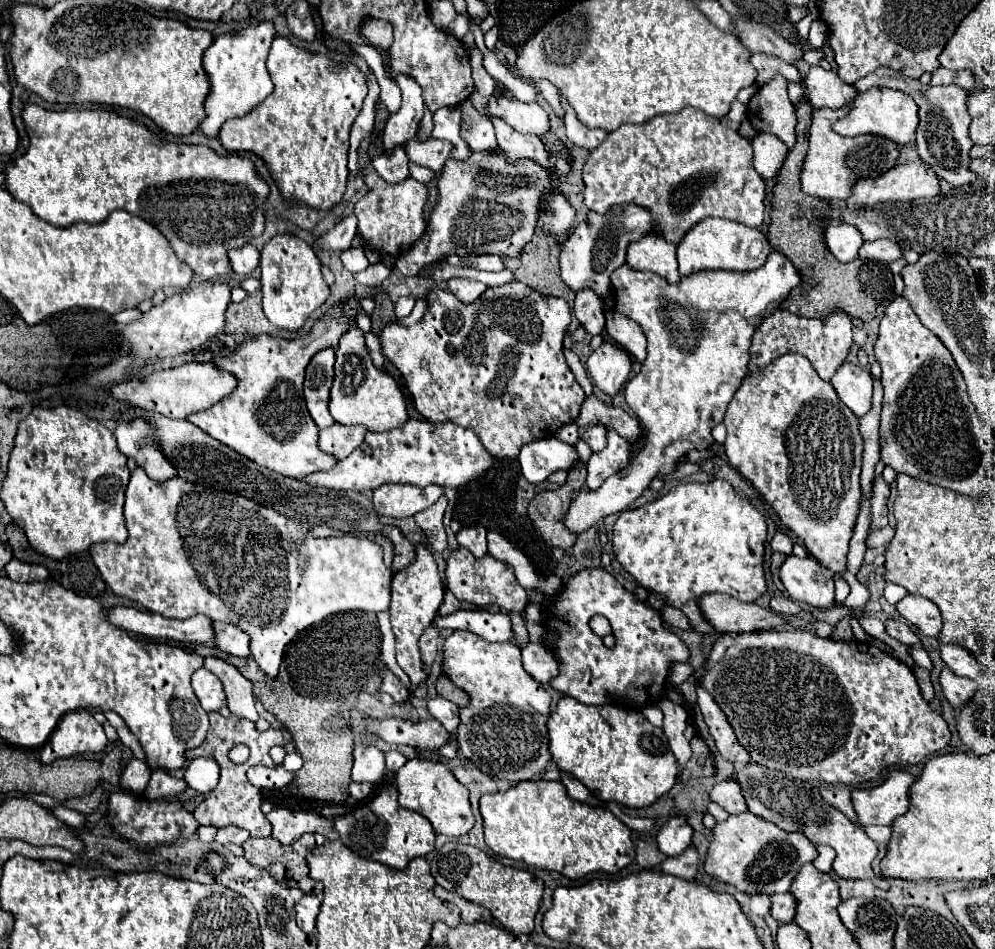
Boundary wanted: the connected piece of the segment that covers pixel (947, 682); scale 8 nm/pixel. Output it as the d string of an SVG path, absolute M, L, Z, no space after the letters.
M943 668L939 680L941 680L941 688L943 688L945 698L951 702L953 708L963 706L973 696L973 692L977 688L977 682L975 680L957 676L949 668Z

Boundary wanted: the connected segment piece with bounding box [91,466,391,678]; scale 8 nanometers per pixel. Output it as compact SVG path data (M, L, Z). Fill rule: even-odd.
M135 468L131 472L131 480L125 492L125 520L127 520L127 530L129 530L129 538L125 544L113 544L113 542L99 542L97 546L91 548L91 556L95 566L99 568L105 584L111 588L113 594L123 596L131 602L137 602L141 606L145 606L151 612L157 612L165 618L175 618L175 620L187 620L189 616L195 614L207 614L211 620L215 622L229 622L239 626L241 630L245 630L251 636L251 648L253 648L253 658L259 664L259 668L269 674L271 678L277 676L279 664L281 664L281 656L285 646L291 642L291 638L309 628L311 624L336 614L339 612L347 612L351 610L360 610L364 612L373 612L377 614L379 610L387 610L389 608L389 586L391 586L391 568L387 568L383 564L383 550L379 544L375 544L373 540L369 540L367 536L355 536L355 534L345 534L345 536L331 536L331 538L313 538L309 534L309 526L307 524L299 524L293 522L291 518L285 518L281 514L277 514L275 510L269 510L267 506L261 506L257 502L251 502L243 496L237 494L225 494L213 488L205 488L201 484L193 484L193 482L185 482L183 478L173 478L173 480L165 480L165 482L155 482L153 478L147 476L147 472L143 468Z

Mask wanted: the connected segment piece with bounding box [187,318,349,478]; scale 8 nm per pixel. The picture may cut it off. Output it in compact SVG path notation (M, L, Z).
M323 318L307 334L307 338L283 340L259 334L241 342L231 354L215 356L213 364L219 370L231 372L237 378L237 386L211 408L189 414L187 420L245 458L283 476L305 478L333 468L337 458L321 452L317 446L319 428L305 406L303 372L313 354L327 346L335 348L345 330L349 330L349 324L337 324Z

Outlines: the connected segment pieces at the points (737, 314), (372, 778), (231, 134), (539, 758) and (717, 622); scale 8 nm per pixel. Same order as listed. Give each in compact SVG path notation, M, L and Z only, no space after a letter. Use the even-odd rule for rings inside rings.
M773 250L771 254L769 254L769 258L767 258L767 262L761 266L761 268L757 268L757 270L751 270L751 272L713 272L713 270L709 270L709 272L699 272L699 274L691 274L689 278L681 278L681 282L679 282L679 286L667 286L667 282L661 282L661 278L657 278L655 274L637 274L635 270L629 270L629 266L621 266L621 268L617 268L613 274L611 274L611 286L613 286L613 296L617 298L617 306L615 306L615 310L619 308L619 312L621 314L625 314L625 316L629 316L629 318L635 318L635 322L637 324L641 324L641 328L643 328L643 332L645 332L645 336L647 336L647 358L645 358L645 366L641 368L641 372L633 378L633 380L629 380L627 382L627 386L625 386L625 400L627 400L627 406L639 416L639 422L641 422L641 428L645 430L645 434L643 434L643 446L639 446L639 444L633 444L633 448L631 448L631 462L629 462L629 466L623 470L623 472L617 472L617 474L613 474L611 478L607 478L607 482L601 486L601 488L597 488L597 490L589 490L589 494L577 494L575 496L575 500L571 502L571 506L569 506L569 510L567 510L567 514L565 514L565 526L567 526L567 530L571 530L573 534L583 534L585 530L589 530L593 524L597 524L599 520L603 520L605 516L611 516L611 514L617 514L617 512L623 512L623 510L627 510L627 506L631 506L641 494L643 494L643 490L649 486L649 482L657 476L657 474L669 474L669 472L673 472L673 468L675 468L675 462L681 458L681 456L685 456L689 450L705 450L705 448L709 448L711 444L713 444L713 438L711 438L711 430L719 424L719 422L723 422L723 418L725 418L725 412L727 412L727 404L731 402L731 398L733 398L733 394L737 392L737 388L741 386L741 382L743 382L743 378L745 378L745 374L747 374L747 370L745 370L745 366L747 366L747 362L749 362L749 346L751 346L751 336L753 336L753 332L755 332L755 328L759 326L759 320L765 316L765 314L773 314L773 310L777 310L779 308L779 304L787 298L787 294L793 290L793 288L797 288L797 286L801 286L801 282L803 282L803 278L801 278L801 272L795 268L795 264L785 256L785 254L781 254L781 252L777 252L777 250Z
M355 744L353 750L353 782L379 782L385 772L385 754L375 746Z
M275 36L271 44L267 70L271 74L275 90L261 104L257 104L249 114L245 114L243 118L235 118L233 126L229 128L221 126L221 132L219 132L221 144L225 142L223 148L231 152L245 150L245 152L255 152L257 156L261 156L267 162L283 198L293 198L301 204L321 208L321 210L331 208L341 202L347 188L349 132L361 110L363 98L367 96L365 74L355 64L341 66L323 54L313 54L303 48L297 48L283 36Z
M455 630L445 640L443 662L449 680L471 694L471 704L461 710L461 726L457 728L461 754L491 778L503 778L511 784L539 778L551 760L547 738L551 694L525 672L521 650L509 642L493 644L467 630Z
M705 594L699 602L703 616L717 632L759 632L783 626L783 618L771 608L739 602L725 594Z

